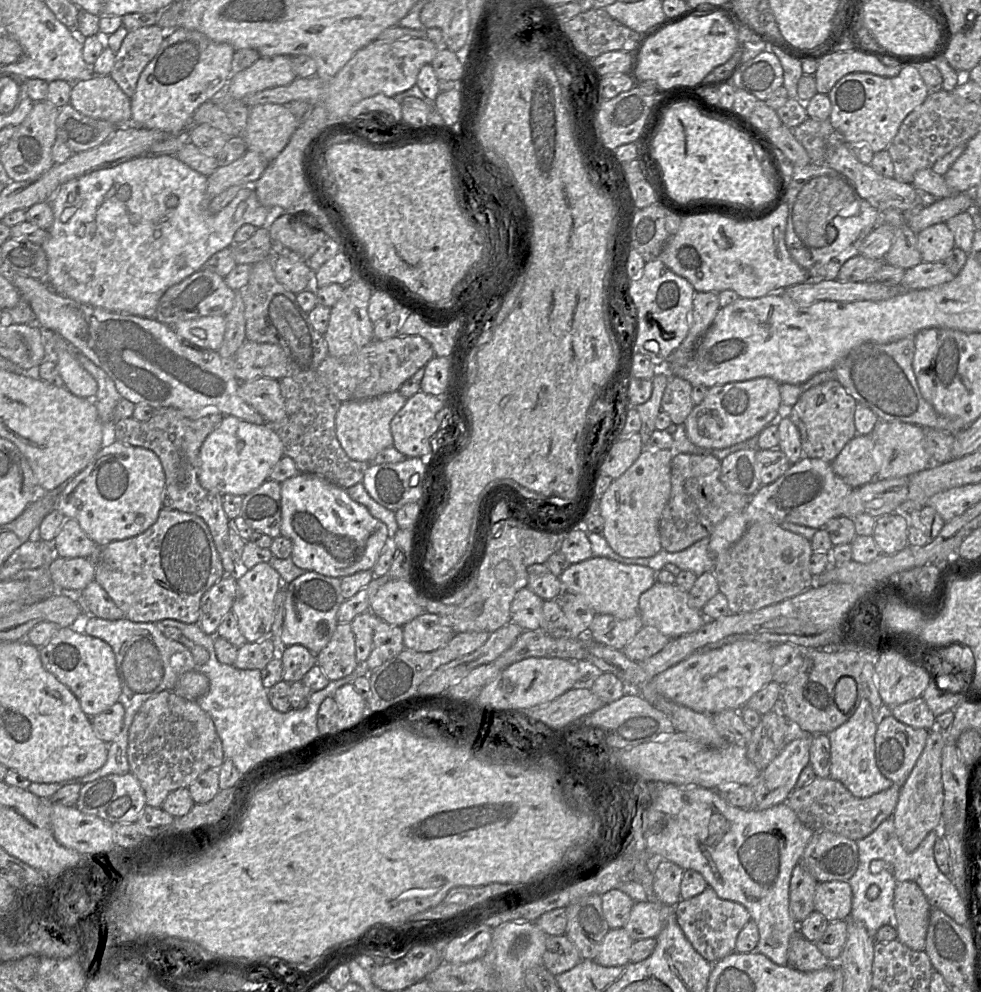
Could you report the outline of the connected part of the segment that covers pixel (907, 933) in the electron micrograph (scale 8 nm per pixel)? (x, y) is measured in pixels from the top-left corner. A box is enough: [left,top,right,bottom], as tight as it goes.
[894,882,930,950]

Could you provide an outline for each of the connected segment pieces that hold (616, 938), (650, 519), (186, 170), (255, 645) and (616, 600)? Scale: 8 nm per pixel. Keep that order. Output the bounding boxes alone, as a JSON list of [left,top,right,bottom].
[[593,928,634,967],[600,449,671,558],[41,155,274,318],[233,636,277,670],[559,557,656,620]]

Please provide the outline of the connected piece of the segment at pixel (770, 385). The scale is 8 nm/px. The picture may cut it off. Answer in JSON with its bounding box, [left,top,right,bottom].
[684,377,783,449]

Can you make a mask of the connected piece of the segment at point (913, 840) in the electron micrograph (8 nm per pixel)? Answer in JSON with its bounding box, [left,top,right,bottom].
[892,728,946,850]

